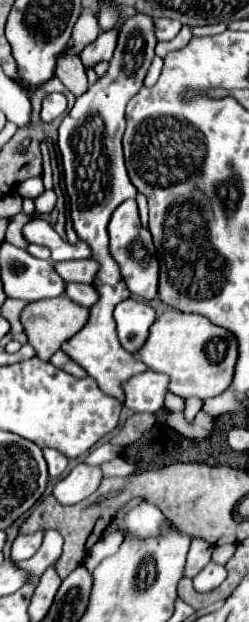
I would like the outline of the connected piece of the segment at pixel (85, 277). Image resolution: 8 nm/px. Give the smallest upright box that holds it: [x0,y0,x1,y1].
[54,259,98,283]

